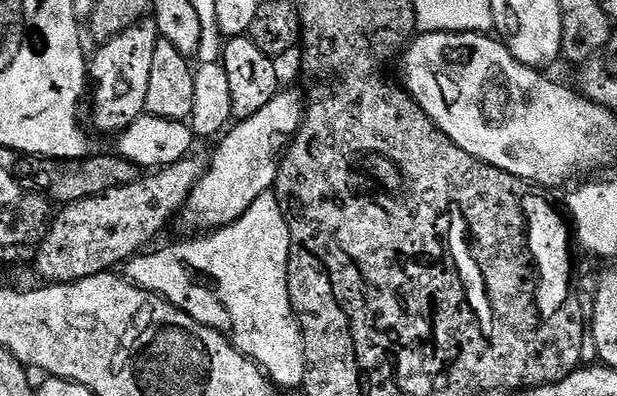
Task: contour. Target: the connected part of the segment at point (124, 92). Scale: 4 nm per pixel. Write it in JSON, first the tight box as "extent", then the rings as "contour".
{"extent":[89,19,161,135],"contour":[[[147,19],[135,25],[132,29],[124,29],[116,37],[104,40],[103,46],[96,51],[95,57],[89,61],[89,77],[99,86],[95,89],[95,125],[107,133],[118,135],[123,133],[145,113],[145,95],[149,95],[149,71],[153,68],[153,51],[161,40],[159,30],[156,29],[154,20]]]}

